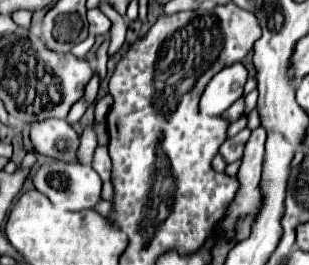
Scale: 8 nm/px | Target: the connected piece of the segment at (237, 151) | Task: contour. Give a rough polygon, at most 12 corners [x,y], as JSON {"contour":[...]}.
{"contour":[[246,127],[220,147],[226,163],[242,157],[250,129]]}

